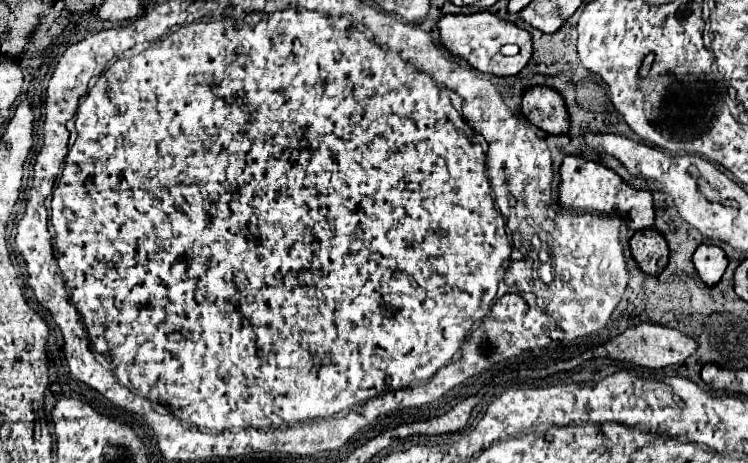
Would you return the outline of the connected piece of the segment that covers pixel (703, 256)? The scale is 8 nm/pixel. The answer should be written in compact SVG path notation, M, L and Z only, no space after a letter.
M699 245L693 255L695 269L707 285L717 285L727 269L727 255L717 245Z

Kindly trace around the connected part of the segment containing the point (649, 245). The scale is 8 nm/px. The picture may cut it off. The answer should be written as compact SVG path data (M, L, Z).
M657 229L635 233L631 239L631 253L639 267L649 275L661 273L669 261L669 245Z

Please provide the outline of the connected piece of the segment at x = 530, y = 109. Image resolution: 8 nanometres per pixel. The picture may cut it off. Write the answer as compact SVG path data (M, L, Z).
M531 87L521 101L525 117L549 135L569 133L571 121L565 107L565 99L549 87Z

